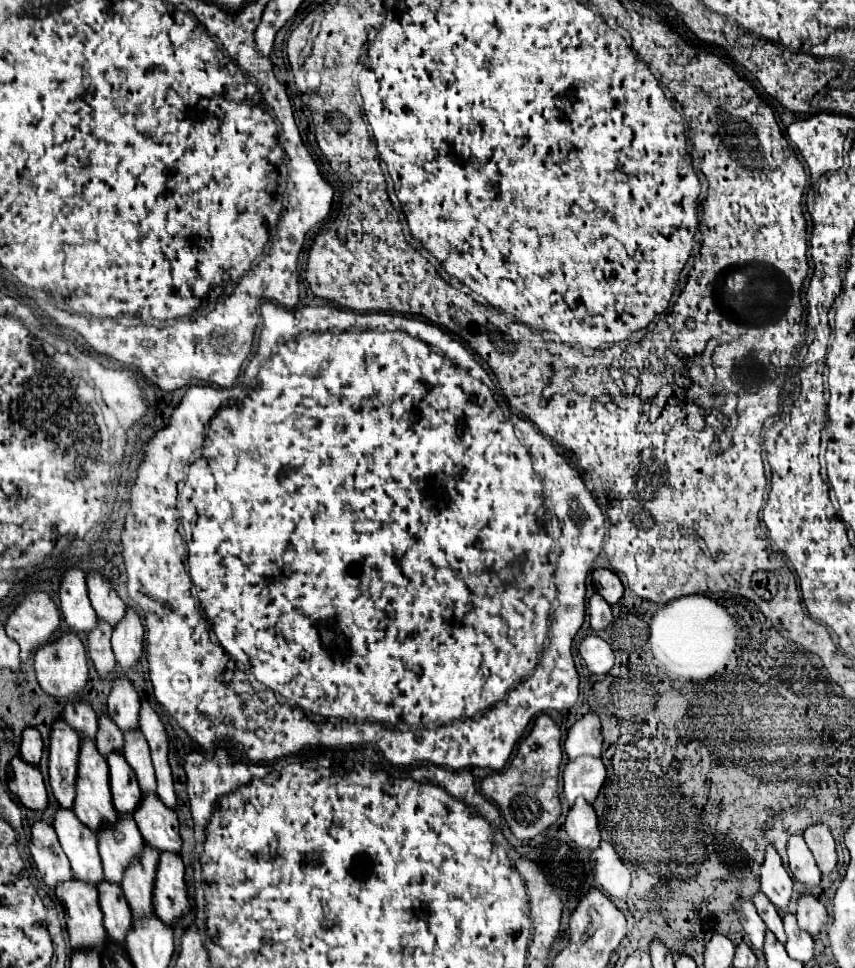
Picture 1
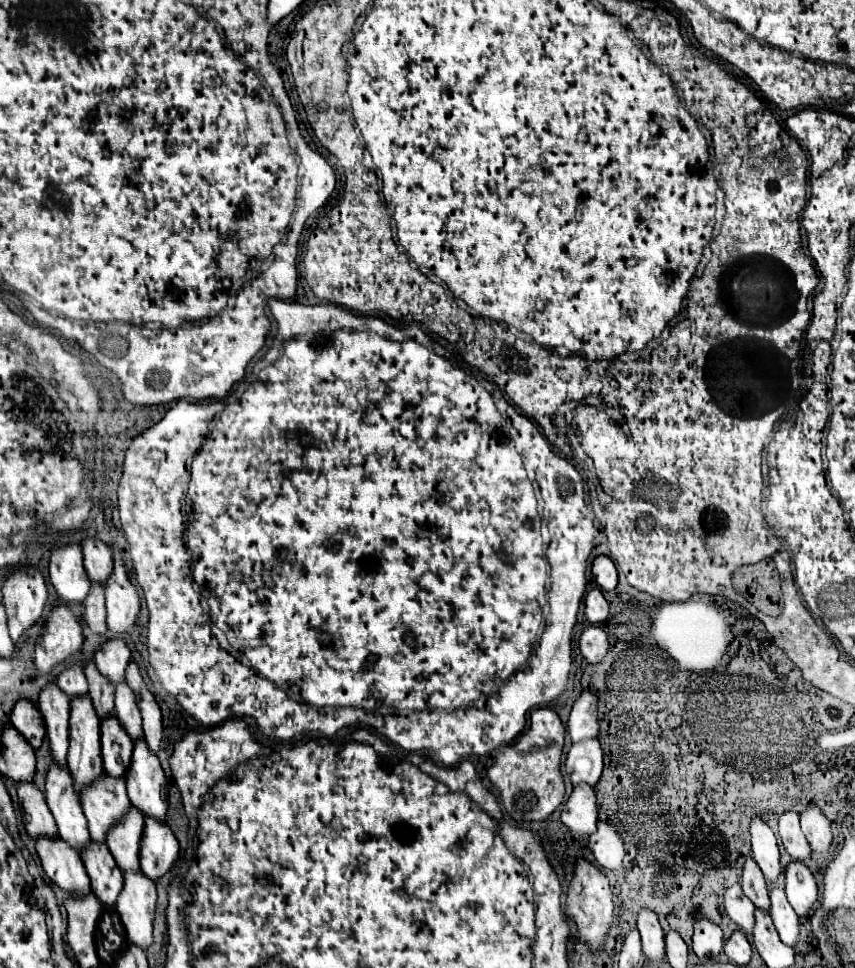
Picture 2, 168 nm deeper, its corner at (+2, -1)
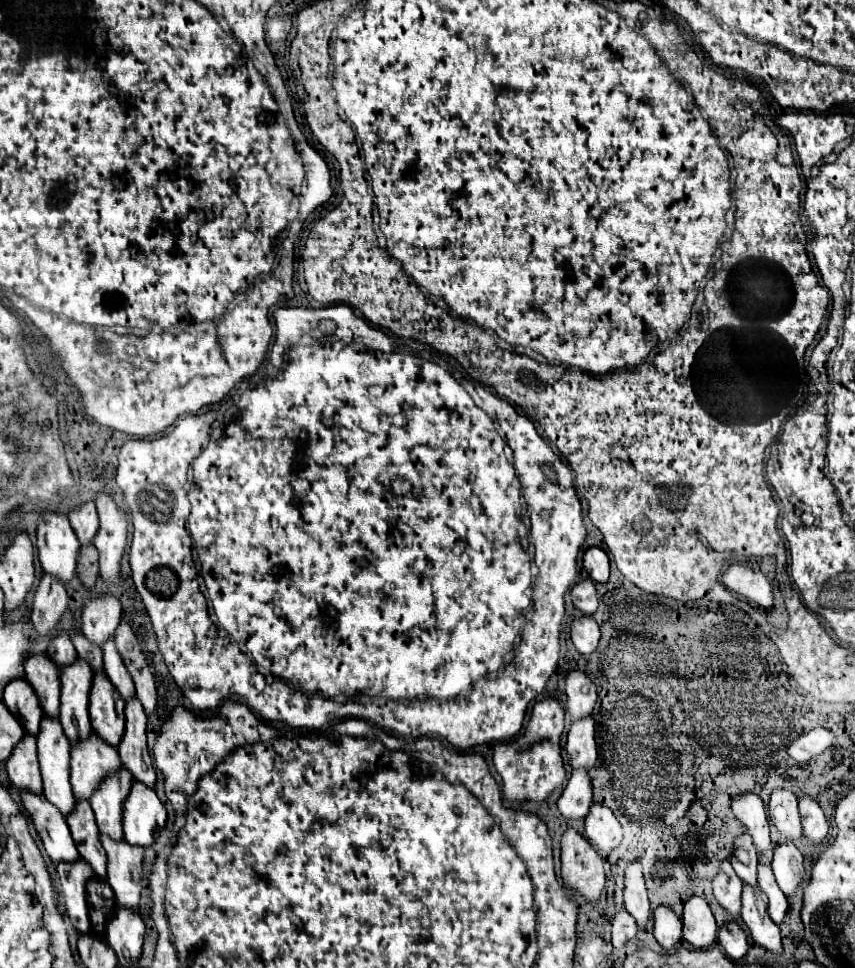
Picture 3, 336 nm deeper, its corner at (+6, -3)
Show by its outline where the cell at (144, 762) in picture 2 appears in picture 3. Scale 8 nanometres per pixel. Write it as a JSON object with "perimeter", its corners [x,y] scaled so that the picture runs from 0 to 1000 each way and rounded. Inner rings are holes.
{"perimeter":[[[157,720],[147,726],[147,753],[145,763],[138,770],[143,792],[171,813],[182,813],[182,796],[171,770],[171,737],[164,724]]]}

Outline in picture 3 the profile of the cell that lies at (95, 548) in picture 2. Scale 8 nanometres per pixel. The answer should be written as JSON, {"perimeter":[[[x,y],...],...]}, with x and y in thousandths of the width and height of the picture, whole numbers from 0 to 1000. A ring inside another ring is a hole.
{"perimeter":[[[101,520],[94,526],[84,528],[80,532],[80,536],[82,536],[82,542],[96,563],[103,563],[110,559],[112,549],[115,549],[115,532],[112,532],[110,520]]]}

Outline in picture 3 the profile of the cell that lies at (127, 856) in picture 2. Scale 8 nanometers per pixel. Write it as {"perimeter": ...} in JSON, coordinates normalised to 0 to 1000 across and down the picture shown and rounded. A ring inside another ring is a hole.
{"perimeter":[[[140,794],[136,801],[122,805],[122,811],[108,821],[108,836],[112,842],[112,852],[117,861],[129,867],[143,869],[143,842],[145,842],[145,825],[150,825],[150,817],[154,815],[154,801],[147,794]]]}

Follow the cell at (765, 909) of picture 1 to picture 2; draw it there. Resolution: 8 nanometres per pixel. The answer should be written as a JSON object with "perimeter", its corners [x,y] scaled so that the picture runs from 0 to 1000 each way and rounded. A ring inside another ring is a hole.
{"perimeter":[[[875,885],[873,892],[870,892],[870,898],[868,898],[868,910],[865,910],[873,927],[877,927],[877,931],[884,935],[884,937],[891,937],[894,941],[901,939],[898,935],[898,914],[896,914],[896,908],[887,896],[887,892]]]}

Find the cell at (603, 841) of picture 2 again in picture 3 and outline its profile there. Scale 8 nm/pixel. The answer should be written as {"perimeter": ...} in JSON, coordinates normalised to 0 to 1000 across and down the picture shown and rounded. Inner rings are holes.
{"perimeter":[[[692,832],[685,848],[688,869],[704,881],[711,883],[727,869],[727,854],[718,840],[706,832]]]}

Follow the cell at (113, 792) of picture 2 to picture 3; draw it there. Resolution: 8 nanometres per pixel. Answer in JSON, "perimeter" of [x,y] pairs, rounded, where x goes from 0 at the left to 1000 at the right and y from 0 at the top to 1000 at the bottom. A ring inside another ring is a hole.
{"perimeter":[[[110,757],[105,763],[89,768],[82,782],[82,809],[89,827],[105,827],[117,809],[140,796],[136,772],[122,768]]]}

